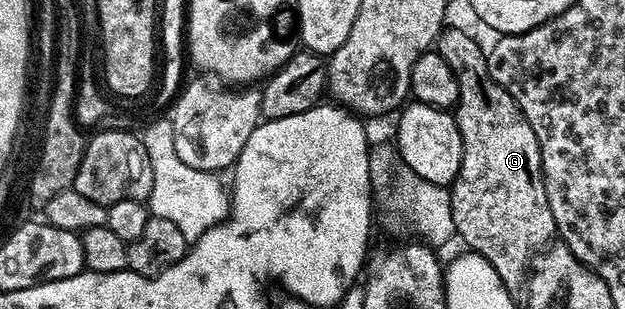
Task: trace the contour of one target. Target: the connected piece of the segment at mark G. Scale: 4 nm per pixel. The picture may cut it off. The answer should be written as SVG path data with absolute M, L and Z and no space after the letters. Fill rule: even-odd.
M442 28L437 36L435 51L447 59L447 67L455 71L455 83L459 83L459 99L455 106L455 116L459 135L463 143L463 159L459 163L457 177L449 189L449 202L453 227L458 238L466 241L468 248L478 253L503 279L510 291L517 291L527 280L527 270L535 254L546 248L554 240L557 228L547 203L547 191L541 174L541 156L535 131L515 103L515 99L495 79L491 79L489 59L486 50L469 33L461 29Z

